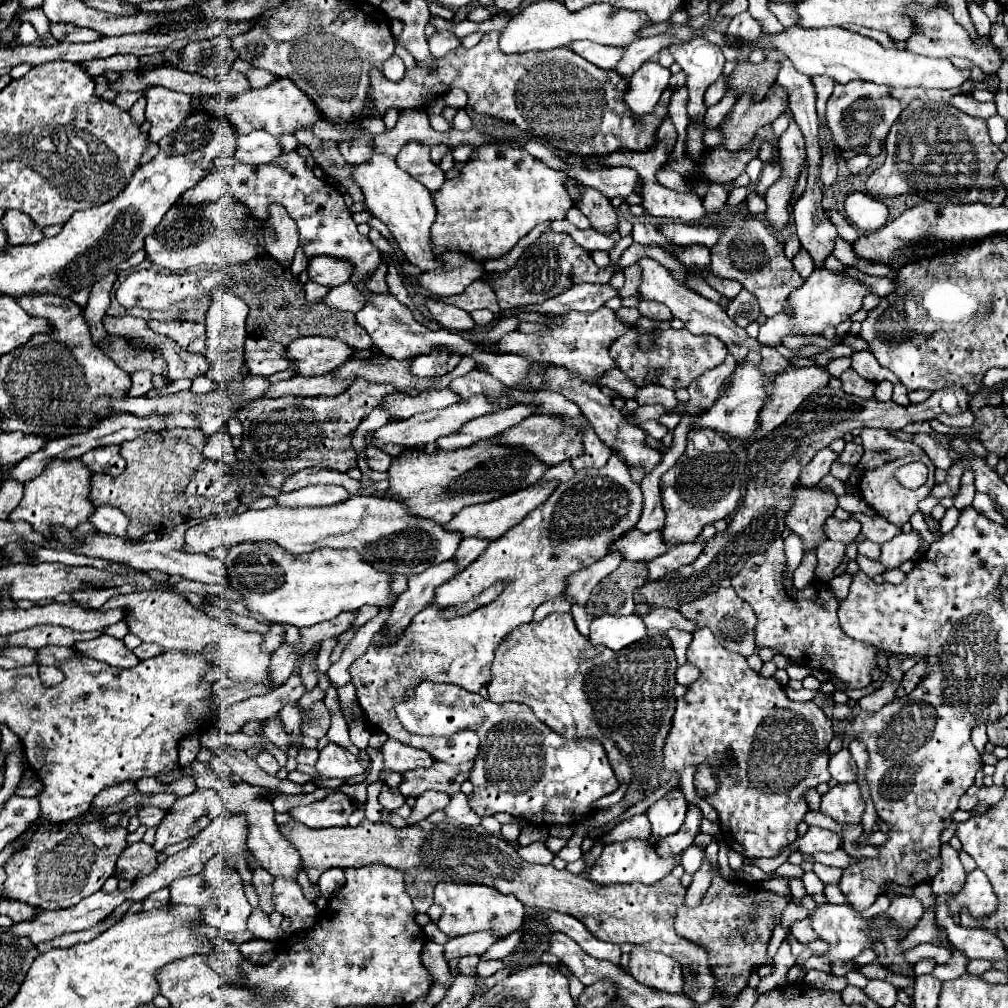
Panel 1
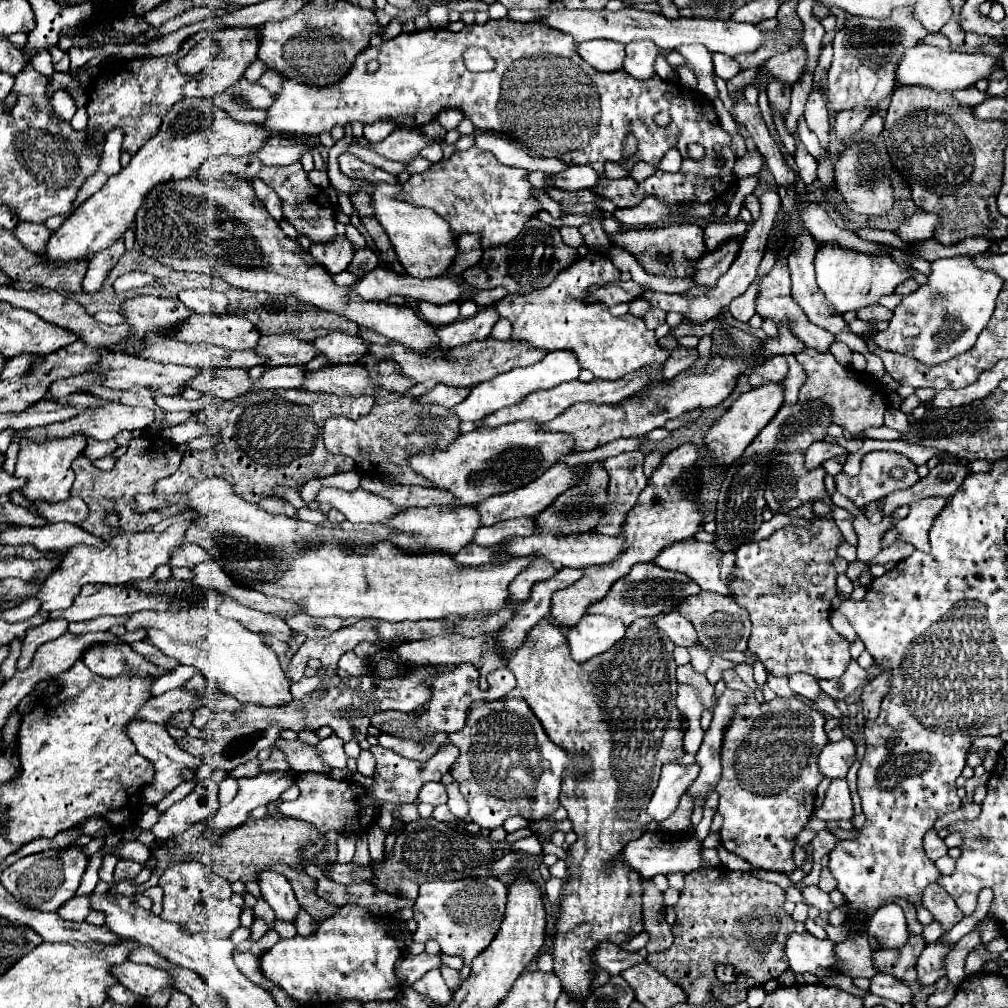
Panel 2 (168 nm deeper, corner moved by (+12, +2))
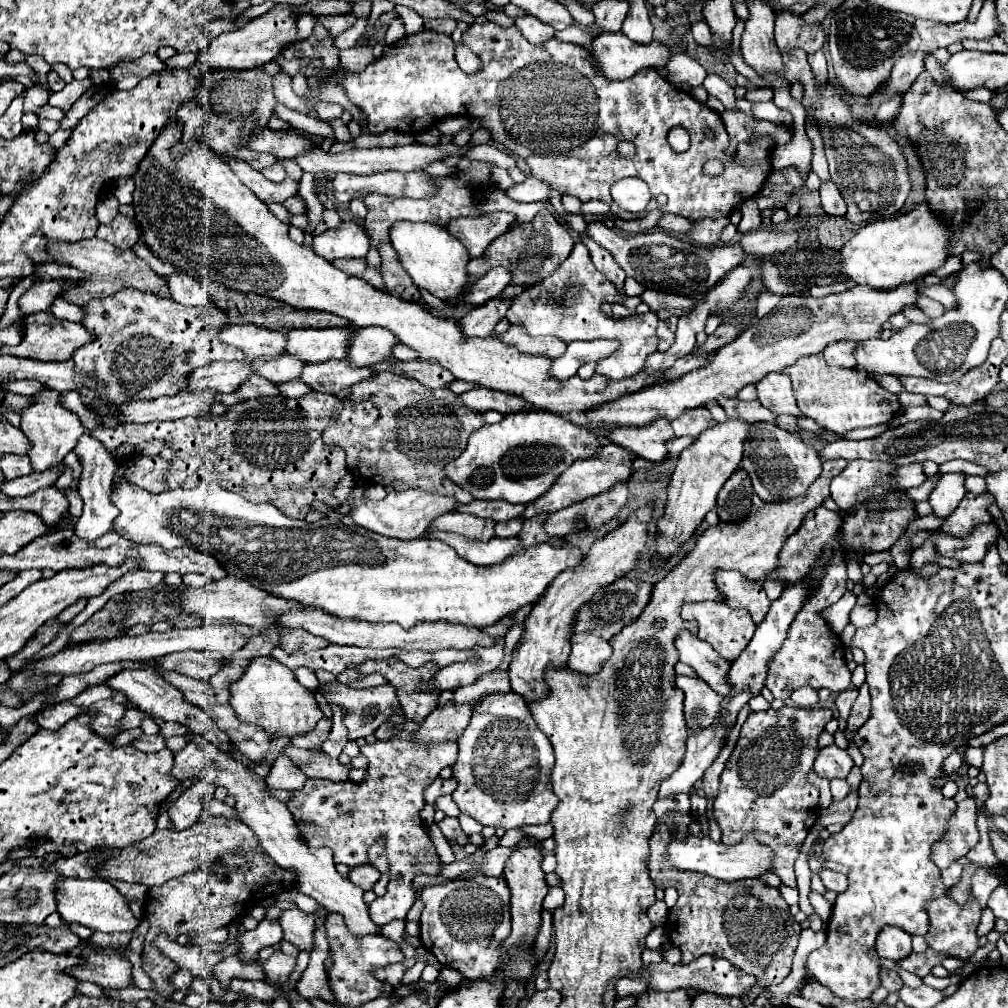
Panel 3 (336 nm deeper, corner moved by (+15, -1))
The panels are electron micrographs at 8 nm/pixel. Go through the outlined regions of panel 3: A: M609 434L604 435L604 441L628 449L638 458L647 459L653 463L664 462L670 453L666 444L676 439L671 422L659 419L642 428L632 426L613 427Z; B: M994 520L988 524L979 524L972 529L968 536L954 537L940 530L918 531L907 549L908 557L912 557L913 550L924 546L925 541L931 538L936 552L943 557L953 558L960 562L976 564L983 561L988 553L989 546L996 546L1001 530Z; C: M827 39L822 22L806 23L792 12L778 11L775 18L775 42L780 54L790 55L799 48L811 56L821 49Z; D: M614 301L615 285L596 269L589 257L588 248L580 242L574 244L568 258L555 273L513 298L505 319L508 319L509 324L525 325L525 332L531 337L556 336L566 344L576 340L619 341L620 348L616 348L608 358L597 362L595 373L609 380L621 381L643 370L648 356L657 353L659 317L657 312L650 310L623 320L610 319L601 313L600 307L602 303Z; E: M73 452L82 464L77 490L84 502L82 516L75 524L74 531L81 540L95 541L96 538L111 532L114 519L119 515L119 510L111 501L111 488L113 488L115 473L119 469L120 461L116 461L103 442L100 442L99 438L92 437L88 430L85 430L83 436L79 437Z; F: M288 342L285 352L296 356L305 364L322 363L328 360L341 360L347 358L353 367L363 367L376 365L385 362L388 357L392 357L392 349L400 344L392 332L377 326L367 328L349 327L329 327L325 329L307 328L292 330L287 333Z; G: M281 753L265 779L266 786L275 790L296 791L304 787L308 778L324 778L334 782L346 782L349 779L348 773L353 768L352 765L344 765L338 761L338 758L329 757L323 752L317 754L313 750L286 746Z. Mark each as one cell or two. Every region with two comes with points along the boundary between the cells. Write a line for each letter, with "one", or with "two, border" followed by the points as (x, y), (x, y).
A: one
B: one
C: one
D: one
E: one
F: two, border (356, 329), (348, 340), (347, 357)
G: two, border (282, 754), (289, 756), (309, 777)

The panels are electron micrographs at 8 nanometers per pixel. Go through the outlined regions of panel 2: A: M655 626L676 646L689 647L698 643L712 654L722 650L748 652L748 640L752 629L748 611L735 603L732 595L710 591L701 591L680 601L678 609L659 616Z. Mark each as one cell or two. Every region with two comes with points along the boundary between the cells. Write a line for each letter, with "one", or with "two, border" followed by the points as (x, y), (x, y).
A: two, border (676, 610), (693, 626), (698, 642)

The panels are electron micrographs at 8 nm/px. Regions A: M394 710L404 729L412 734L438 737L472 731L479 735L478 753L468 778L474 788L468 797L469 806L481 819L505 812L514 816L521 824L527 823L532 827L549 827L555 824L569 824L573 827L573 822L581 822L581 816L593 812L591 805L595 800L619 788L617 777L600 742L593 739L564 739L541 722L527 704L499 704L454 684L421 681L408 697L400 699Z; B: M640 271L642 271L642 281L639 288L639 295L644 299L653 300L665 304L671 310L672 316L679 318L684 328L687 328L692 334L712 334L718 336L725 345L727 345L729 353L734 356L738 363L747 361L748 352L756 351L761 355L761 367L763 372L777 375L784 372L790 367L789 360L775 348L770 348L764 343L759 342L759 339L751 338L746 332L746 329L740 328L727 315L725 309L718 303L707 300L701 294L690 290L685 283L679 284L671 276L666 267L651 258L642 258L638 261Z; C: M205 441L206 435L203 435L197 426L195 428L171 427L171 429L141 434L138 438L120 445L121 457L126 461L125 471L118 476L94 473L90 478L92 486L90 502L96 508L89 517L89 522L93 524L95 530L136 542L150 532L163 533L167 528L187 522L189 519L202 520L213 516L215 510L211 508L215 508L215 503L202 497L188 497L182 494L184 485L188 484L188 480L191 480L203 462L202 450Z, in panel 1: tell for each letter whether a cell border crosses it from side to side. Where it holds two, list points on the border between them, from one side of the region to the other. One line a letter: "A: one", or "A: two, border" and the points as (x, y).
A: one
B: one
C: two, border (96, 507), (104, 503), (117, 507), (128, 520), (125, 531), (127, 538)

